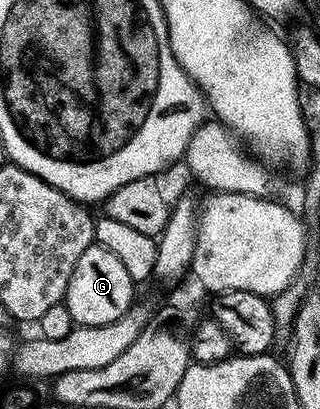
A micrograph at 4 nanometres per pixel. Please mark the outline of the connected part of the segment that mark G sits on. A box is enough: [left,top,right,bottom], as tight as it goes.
[63,242,135,326]

